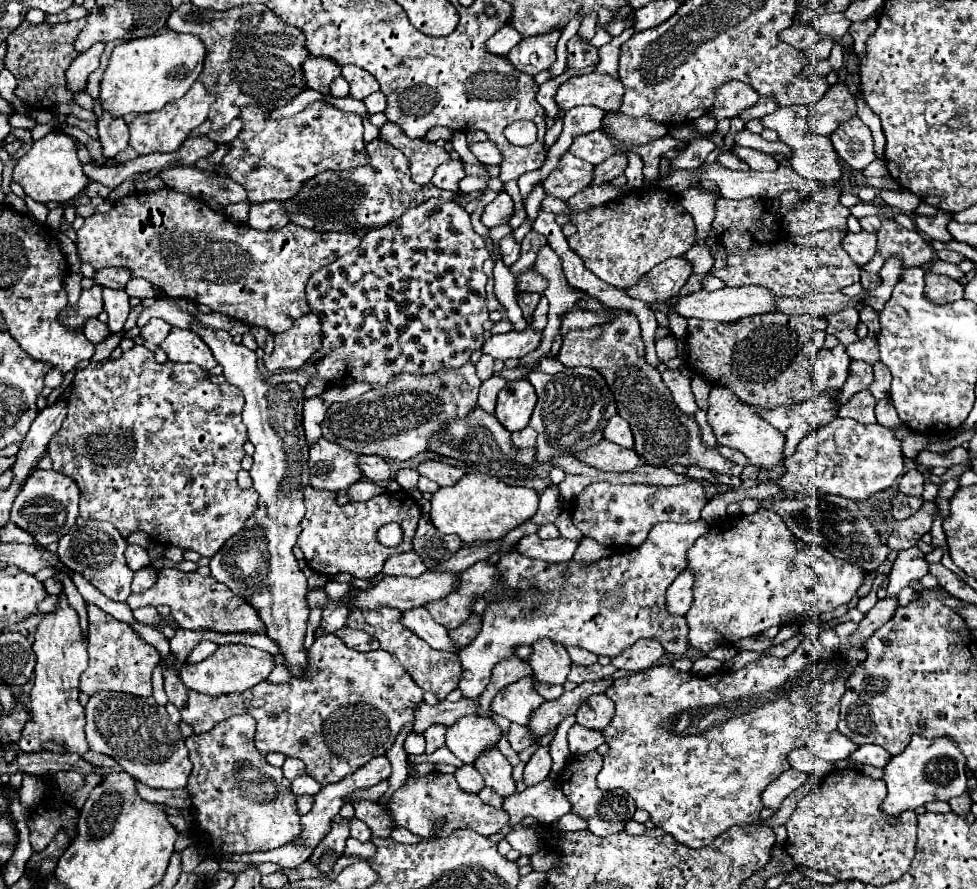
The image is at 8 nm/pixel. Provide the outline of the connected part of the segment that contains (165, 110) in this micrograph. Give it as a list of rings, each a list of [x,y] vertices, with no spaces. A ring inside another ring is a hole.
[[[197,80],[191,90],[173,102],[167,102],[161,110],[157,112],[147,112],[147,114],[139,114],[131,124],[131,148],[137,150],[139,156],[143,154],[151,154],[151,152],[175,152],[181,142],[185,140],[185,136],[195,130],[199,124],[205,122],[209,106],[215,102],[215,96],[207,92],[207,88]]]

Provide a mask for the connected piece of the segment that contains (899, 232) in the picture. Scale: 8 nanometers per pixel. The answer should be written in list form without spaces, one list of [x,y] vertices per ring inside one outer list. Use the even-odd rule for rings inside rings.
[[[883,220],[877,236],[877,250],[881,252],[883,260],[889,260],[891,256],[897,256],[901,260],[899,278],[903,276],[905,268],[921,268],[937,258],[931,244],[917,230],[907,230],[895,220]]]

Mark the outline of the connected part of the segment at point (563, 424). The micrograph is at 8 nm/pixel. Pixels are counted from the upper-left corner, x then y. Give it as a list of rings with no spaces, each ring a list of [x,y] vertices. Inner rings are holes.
[[[579,366],[564,368],[559,374],[531,372],[527,380],[537,390],[537,406],[533,410],[529,426],[539,432],[537,452],[547,460],[547,456],[557,456],[557,452],[573,452],[575,448],[589,448],[603,438],[603,424],[617,414],[615,398],[609,392],[603,376],[597,370]]]

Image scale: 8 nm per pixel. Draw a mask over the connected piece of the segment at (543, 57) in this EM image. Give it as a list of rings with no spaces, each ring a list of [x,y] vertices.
[[[533,36],[531,40],[521,40],[511,52],[507,60],[529,76],[535,76],[541,70],[547,70],[555,60],[555,46],[559,36]]]

